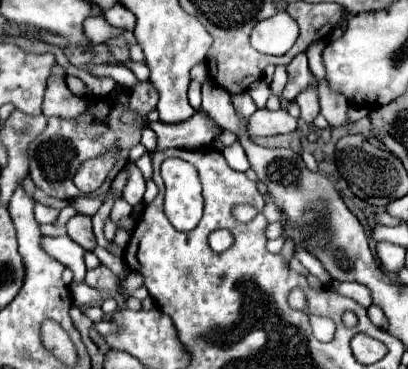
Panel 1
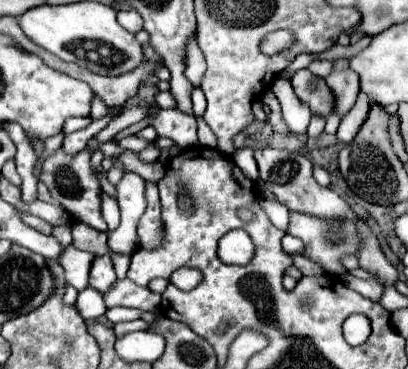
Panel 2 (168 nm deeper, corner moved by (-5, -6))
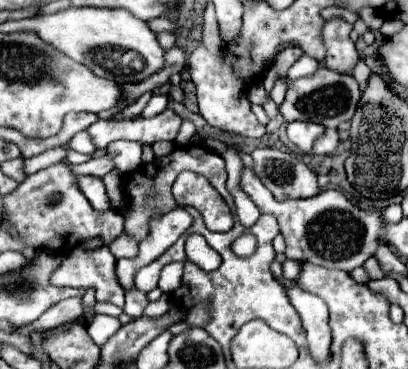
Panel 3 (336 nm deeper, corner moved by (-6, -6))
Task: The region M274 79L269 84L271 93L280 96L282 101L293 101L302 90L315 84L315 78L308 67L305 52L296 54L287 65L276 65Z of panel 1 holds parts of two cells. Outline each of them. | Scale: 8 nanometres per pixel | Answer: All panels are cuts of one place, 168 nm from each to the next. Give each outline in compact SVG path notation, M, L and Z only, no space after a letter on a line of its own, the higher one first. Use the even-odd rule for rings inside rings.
M305 52L296 54L290 64L287 64L287 76L287 84L280 95L282 101L291 102L295 100L302 90L315 84L315 78L313 78L313 74L308 67Z
M276 65L276 72L274 72L274 79L272 79L272 83L269 84L271 88L271 93L277 96L280 96L282 90L285 89L285 85L287 84L287 65Z

